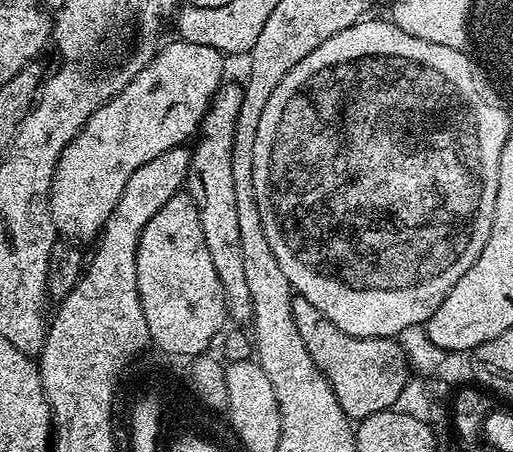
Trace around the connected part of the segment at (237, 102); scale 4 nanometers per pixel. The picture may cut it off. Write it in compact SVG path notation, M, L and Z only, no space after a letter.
M224 82L215 91L215 97L207 105L207 113L203 116L203 123L197 129L199 145L193 148L193 168L199 171L199 188L203 191L201 196L201 211L199 217L203 223L203 233L209 246L209 254L213 258L213 266L217 266L217 276L221 278L223 295L227 297L227 311L232 321L245 322L251 320L251 295L249 294L249 281L245 278L245 258L241 250L241 226L237 224L237 190L233 184L233 162L231 155L235 146L235 127L241 114L241 106L245 88L242 83L230 84Z

